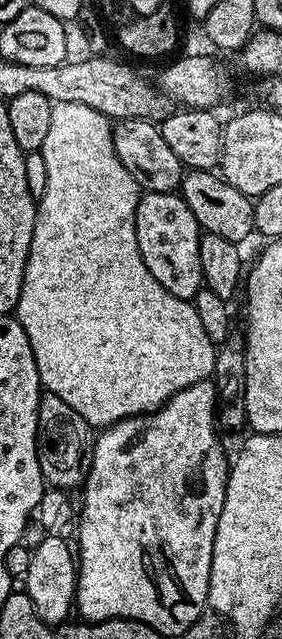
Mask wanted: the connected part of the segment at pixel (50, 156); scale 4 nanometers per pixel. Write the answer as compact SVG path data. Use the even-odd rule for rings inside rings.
M55 103L52 107L52 123L40 152L44 159L44 171L48 171L48 183L44 187L44 195L36 201L32 247L24 267L16 316L24 327L24 335L28 335L28 343L32 343L32 355L36 359L43 390L60 395L60 399L64 399L64 403L68 403L68 407L72 407L72 411L76 411L76 415L80 415L92 427L114 425L126 417L153 413L169 397L176 395L176 391L184 391L184 387L192 387L192 383L200 383L213 374L216 343L208 339L194 302L168 295L168 291L164 291L164 287L152 279L152 271L144 267L144 259L140 259L140 243L136 243L136 207L140 190L136 179L128 175L128 167L124 167L116 155L111 118L105 117L100 111L92 111L92 107L84 107L84 103Z

